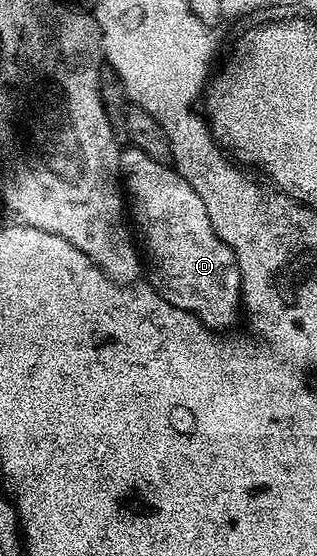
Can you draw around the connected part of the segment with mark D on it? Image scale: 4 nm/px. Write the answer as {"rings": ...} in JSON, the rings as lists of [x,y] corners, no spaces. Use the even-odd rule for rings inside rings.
{"rings":[[[128,145],[121,154],[121,178],[133,207],[134,225],[137,230],[139,225],[139,230],[143,233],[141,250],[145,255],[145,266],[149,274],[151,270],[150,285],[155,293],[160,294],[169,304],[173,304],[173,308],[196,314],[209,330],[224,332],[223,330],[229,329],[238,318],[240,321],[243,277],[237,264],[237,256],[233,256],[229,244],[225,244],[218,230],[213,228],[201,196],[197,196],[190,182],[185,181],[178,170],[168,163],[153,160],[153,156],[147,156],[132,145]]]}

